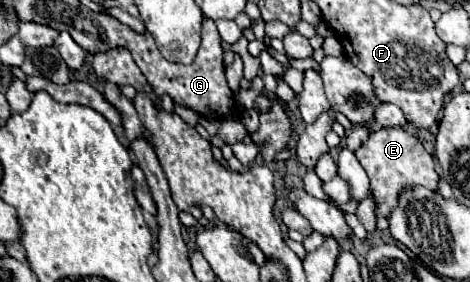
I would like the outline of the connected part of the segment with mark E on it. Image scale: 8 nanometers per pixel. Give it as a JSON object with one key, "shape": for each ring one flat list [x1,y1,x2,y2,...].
{"shape":[[385,127,379,131,373,131,369,141,363,143,357,151,355,157,359,159,361,167,365,169,369,181,371,181,371,195,377,201,377,217,391,217,391,209,395,209,395,205,399,203,399,193,403,193,403,189,415,189,415,187,425,187,431,191,437,191,437,183,439,183,439,173,435,169,435,157,431,153,427,153,427,149,423,147,423,143,407,133,403,127]]}

